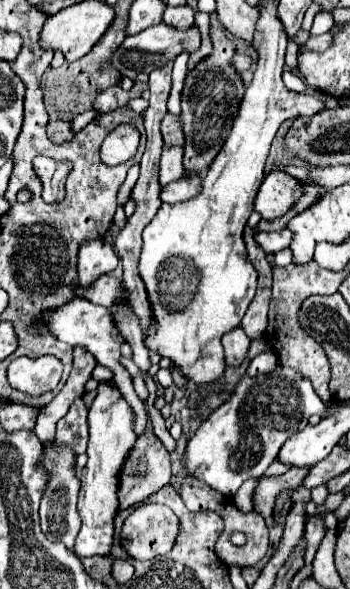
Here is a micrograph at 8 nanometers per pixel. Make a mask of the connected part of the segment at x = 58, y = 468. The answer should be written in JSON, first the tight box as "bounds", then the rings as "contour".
{"bounds":[40,442,80,548],"contour":[[[46,442],[44,464],[50,468],[52,478],[50,478],[50,484],[44,492],[44,498],[40,502],[40,522],[42,522],[42,532],[46,534],[46,538],[52,542],[62,542],[62,544],[66,544],[66,548],[74,546],[74,540],[80,530],[80,514],[76,508],[80,480],[74,474],[74,460],[76,460],[76,456],[70,450],[66,450],[66,448],[54,450],[52,442]]]}

